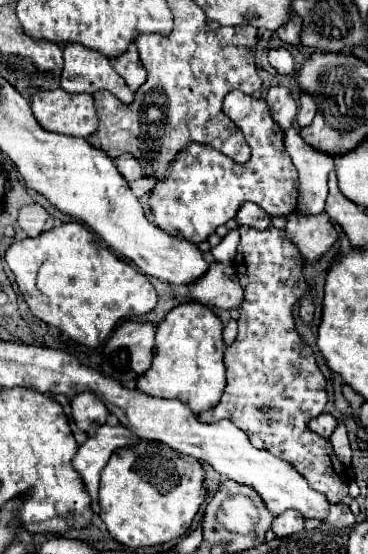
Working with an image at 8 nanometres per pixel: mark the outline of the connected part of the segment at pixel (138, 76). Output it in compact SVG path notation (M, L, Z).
M132 45L132 49L128 49L128 53L124 53L124 57L116 57L114 69L118 71L118 75L126 81L126 85L132 91L138 91L138 87L144 85L144 81L146 81L146 69L138 57L136 45Z

